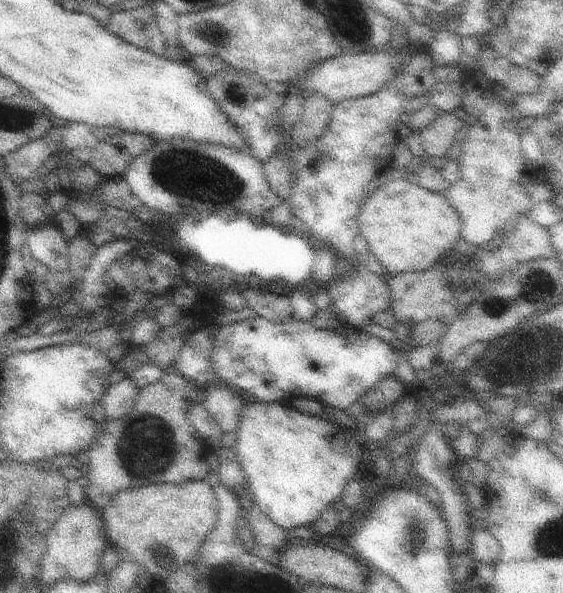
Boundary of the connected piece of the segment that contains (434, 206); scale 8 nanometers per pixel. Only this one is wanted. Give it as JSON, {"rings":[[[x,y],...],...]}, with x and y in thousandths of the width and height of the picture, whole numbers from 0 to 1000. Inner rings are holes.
{"rings":[[[702,295],[655,319],[652,339],[638,352],[641,396],[655,410],[659,444],[684,454],[687,467],[719,457],[755,457],[822,403],[815,356],[787,325],[769,325],[734,305],[730,295]]]}

